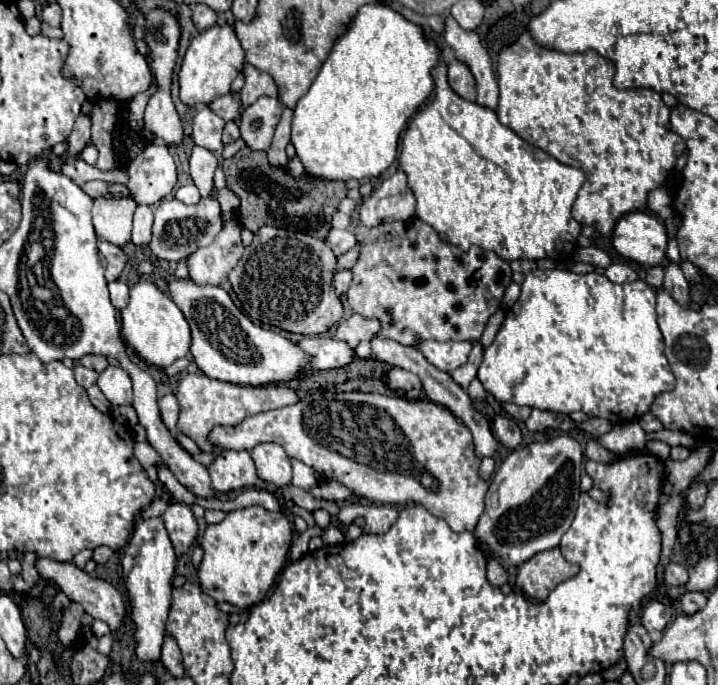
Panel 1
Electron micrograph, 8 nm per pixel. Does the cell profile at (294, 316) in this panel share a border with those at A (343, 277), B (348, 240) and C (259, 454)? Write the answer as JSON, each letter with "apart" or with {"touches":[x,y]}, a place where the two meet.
{"A":{"touches":[333,284]},"B":{"touches":[330,248]},"C":"apart"}

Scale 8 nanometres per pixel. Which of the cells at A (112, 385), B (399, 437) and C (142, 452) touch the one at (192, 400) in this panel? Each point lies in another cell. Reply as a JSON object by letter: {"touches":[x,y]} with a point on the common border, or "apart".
{"A":"apart","B":{"touches":[243,420]},"C":"apart"}

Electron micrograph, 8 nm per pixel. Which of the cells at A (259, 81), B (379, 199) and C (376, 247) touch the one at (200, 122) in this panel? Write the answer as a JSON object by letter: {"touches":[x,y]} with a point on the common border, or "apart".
{"A":"apart","B":"apart","C":"apart"}

